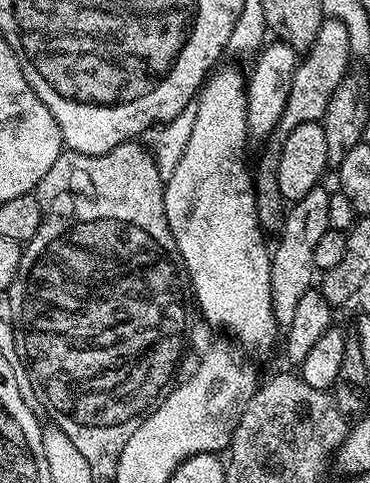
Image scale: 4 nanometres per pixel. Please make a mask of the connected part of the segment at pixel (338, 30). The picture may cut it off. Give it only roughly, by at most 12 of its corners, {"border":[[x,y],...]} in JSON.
{"border":[[325,18],[297,63],[275,129],[323,121],[353,63],[350,34]]}

